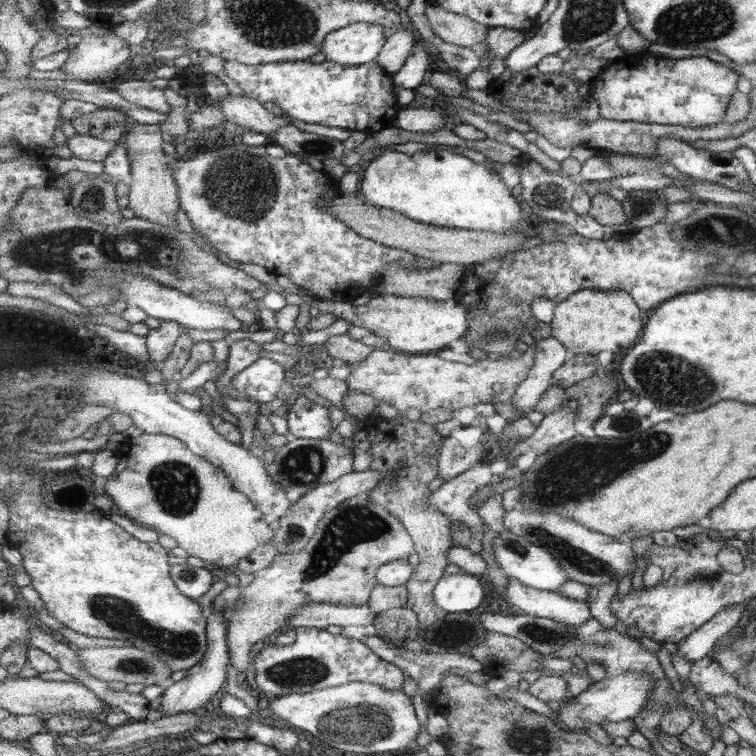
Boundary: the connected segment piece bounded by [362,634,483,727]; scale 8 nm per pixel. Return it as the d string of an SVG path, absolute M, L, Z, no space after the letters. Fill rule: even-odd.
M375 634L366 636L362 641L369 645L369 648L372 648L373 652L376 652L381 658L396 664L401 670L405 671L407 677L411 678L411 680L415 680L419 691L417 695L413 697L413 702L416 705L417 718L419 718L421 725L425 727L429 724L429 720L427 720L427 710L429 710L431 704L427 701L423 701L421 694L429 692L429 690L433 691L435 687L438 687L442 683L444 672L446 670L451 670L451 668L461 668L463 671L470 672L479 672L479 670L483 670L483 663L477 660L473 655L465 656L459 652L446 652L445 654L437 654L436 652L429 651L415 652L401 646L394 646L381 637L375 636Z

